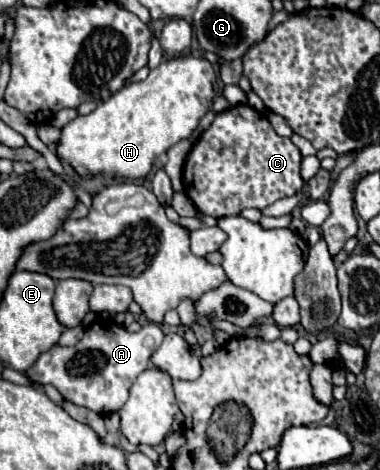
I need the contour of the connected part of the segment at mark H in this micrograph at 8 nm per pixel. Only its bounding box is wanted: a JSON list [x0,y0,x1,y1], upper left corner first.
[56,56,216,180]

